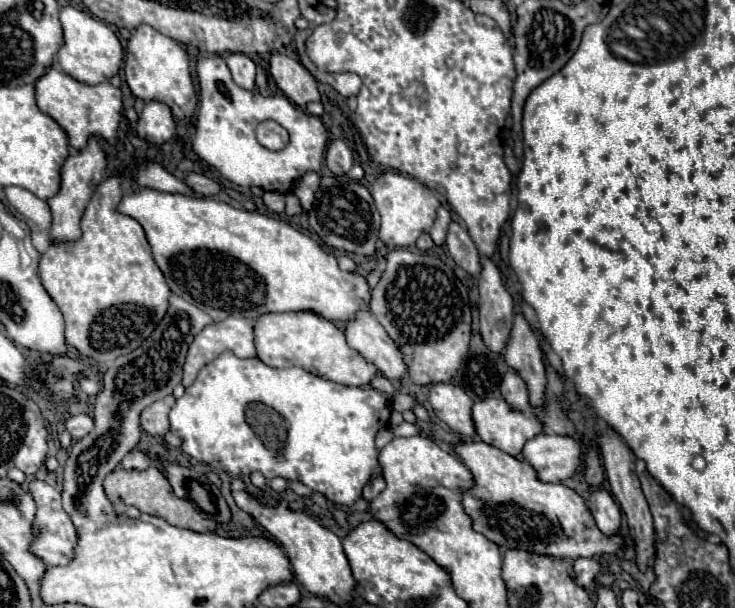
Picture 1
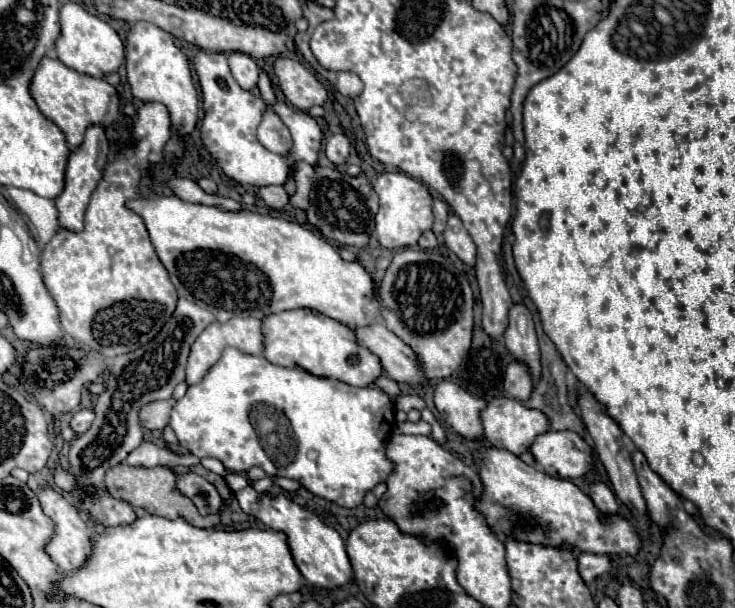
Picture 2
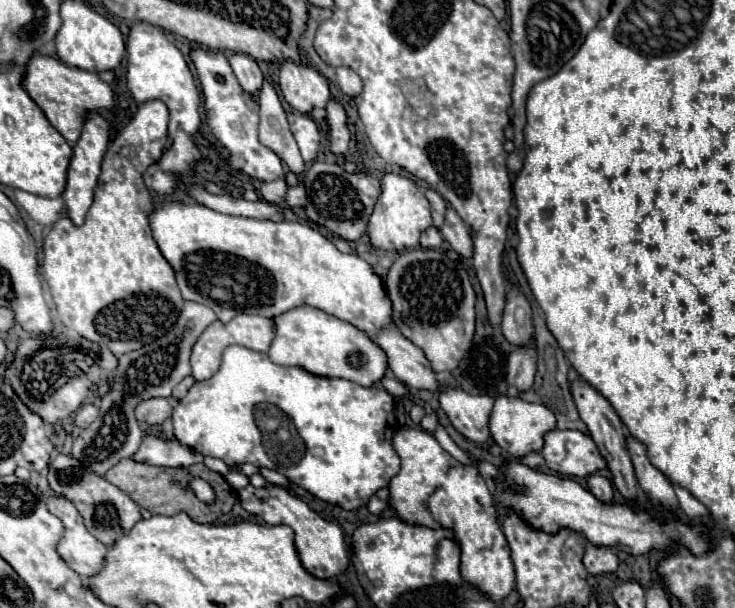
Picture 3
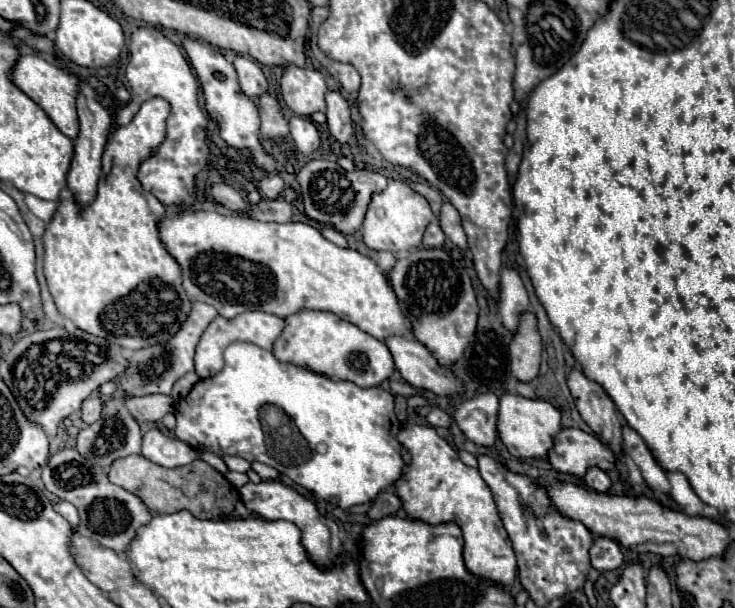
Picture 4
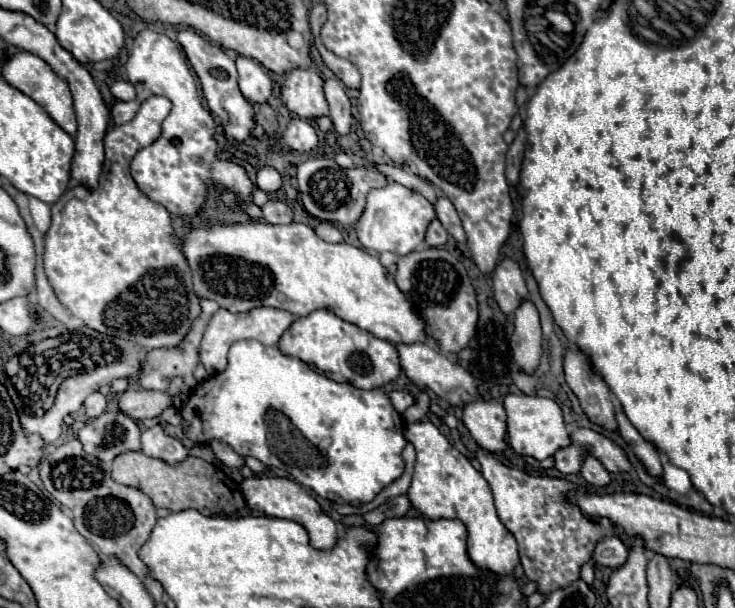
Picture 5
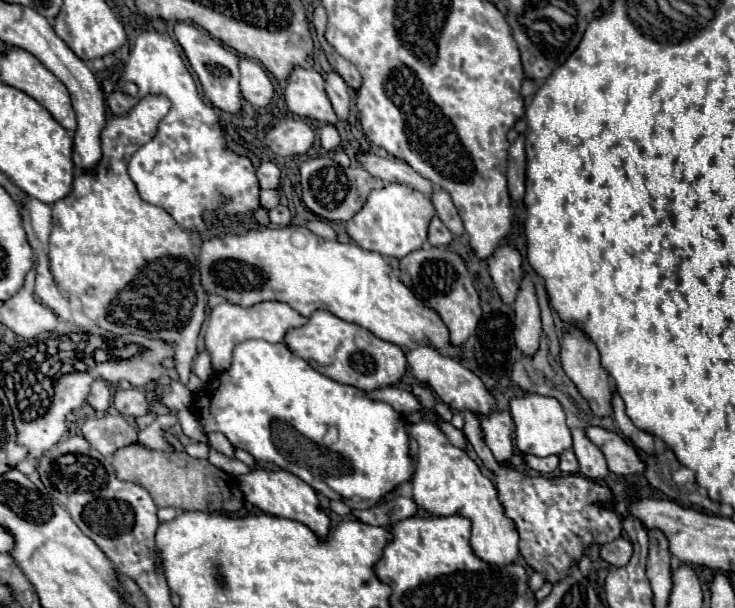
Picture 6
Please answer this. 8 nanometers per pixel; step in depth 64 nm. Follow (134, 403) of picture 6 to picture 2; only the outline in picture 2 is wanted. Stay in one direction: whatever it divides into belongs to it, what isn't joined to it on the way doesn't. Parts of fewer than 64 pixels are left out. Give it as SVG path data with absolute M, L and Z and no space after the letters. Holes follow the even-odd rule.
M156 400L140 408L140 424L148 430L162 430L170 422L174 400Z

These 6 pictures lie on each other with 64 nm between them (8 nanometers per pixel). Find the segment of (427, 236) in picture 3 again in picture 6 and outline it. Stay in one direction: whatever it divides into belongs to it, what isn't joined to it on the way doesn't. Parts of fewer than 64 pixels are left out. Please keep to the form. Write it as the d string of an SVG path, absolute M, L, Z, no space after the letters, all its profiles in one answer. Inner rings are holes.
M434 216L430 222L430 230L428 230L428 242L432 246L448 246L452 242L452 232L444 226L444 222Z

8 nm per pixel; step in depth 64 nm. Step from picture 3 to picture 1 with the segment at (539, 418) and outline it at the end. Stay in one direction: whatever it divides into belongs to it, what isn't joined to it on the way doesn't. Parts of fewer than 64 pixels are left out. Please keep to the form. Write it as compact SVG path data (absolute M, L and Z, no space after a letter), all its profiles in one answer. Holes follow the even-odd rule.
M488 398L488 400L476 402L472 408L472 418L474 418L476 434L480 436L480 440L500 448L502 452L508 452L510 456L520 456L524 444L542 432L542 422L536 416L528 416L520 410L514 410L502 398Z

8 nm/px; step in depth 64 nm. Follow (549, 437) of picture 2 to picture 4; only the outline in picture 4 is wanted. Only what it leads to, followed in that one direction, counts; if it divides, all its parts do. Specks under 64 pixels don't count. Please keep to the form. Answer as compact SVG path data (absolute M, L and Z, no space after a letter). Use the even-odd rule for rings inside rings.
M566 428L556 436L554 448L548 452L552 468L562 474L582 476L590 466L600 466L602 470L614 470L614 452L600 442L596 434L588 434L578 428Z

